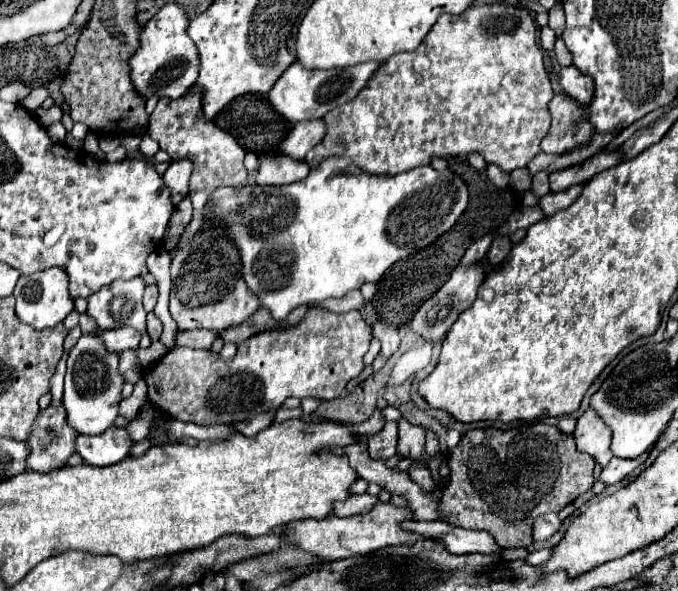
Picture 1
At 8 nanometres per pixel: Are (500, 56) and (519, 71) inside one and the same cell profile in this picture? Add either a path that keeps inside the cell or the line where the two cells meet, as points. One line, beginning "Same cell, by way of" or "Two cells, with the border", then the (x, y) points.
Same cell, by way of (511, 60)

